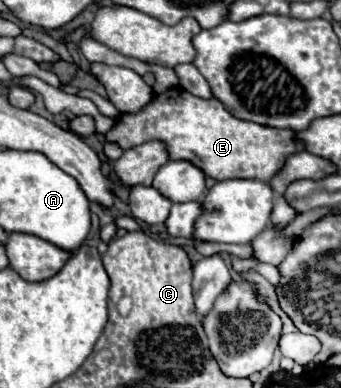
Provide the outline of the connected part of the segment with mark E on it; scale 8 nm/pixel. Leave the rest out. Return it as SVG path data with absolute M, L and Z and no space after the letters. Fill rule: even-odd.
M180 88L156 94L154 100L140 112L122 114L104 138L106 142L118 144L122 150L148 140L160 140L170 160L192 162L204 172L204 176L214 178L216 182L230 178L256 178L268 182L268 176L280 168L280 160L284 160L288 152L302 150L300 144L292 140L292 130L264 128L260 124L236 120L216 98L204 100Z

